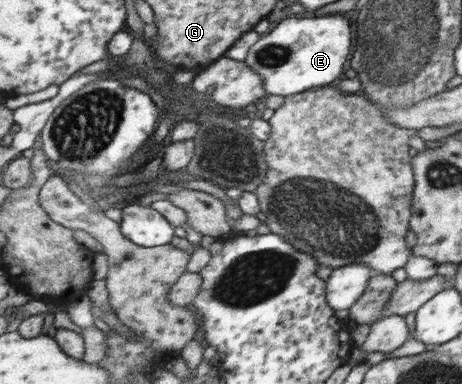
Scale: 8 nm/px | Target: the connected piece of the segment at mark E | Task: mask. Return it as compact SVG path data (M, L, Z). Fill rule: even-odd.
M321 16L321 18L289 18L259 36L251 46L243 62L259 74L261 84L267 94L277 96L295 95L295 92L309 91L315 86L327 86L337 80L343 72L345 56L349 54L349 26L341 16Z

